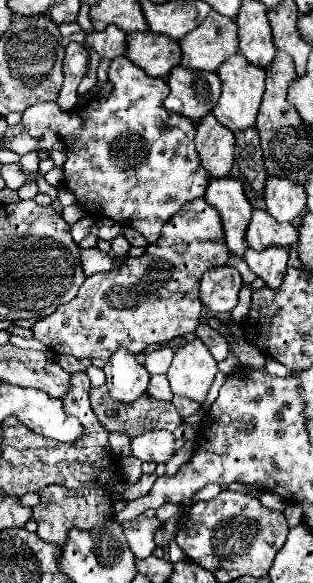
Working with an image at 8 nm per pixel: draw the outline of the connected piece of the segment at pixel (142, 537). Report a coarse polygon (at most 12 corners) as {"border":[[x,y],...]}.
{"border":[[137,516],[123,524],[137,560],[153,554],[153,532],[161,522]]}

